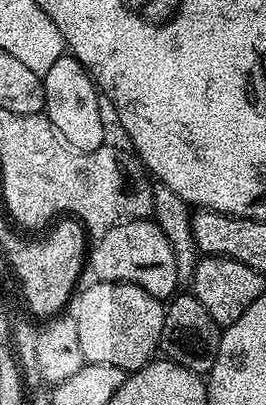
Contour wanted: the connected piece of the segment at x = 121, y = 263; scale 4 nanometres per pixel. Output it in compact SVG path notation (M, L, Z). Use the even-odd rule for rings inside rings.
M152 219L126 221L99 236L90 247L90 271L102 283L133 283L161 301L177 294L181 281L178 277L174 250L170 241ZM178 287L178 288L176 288Z

